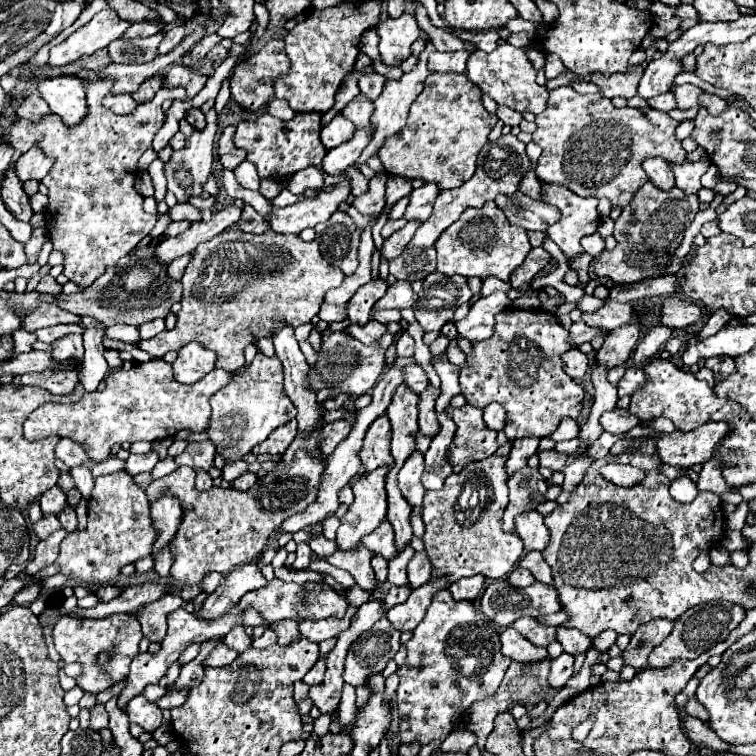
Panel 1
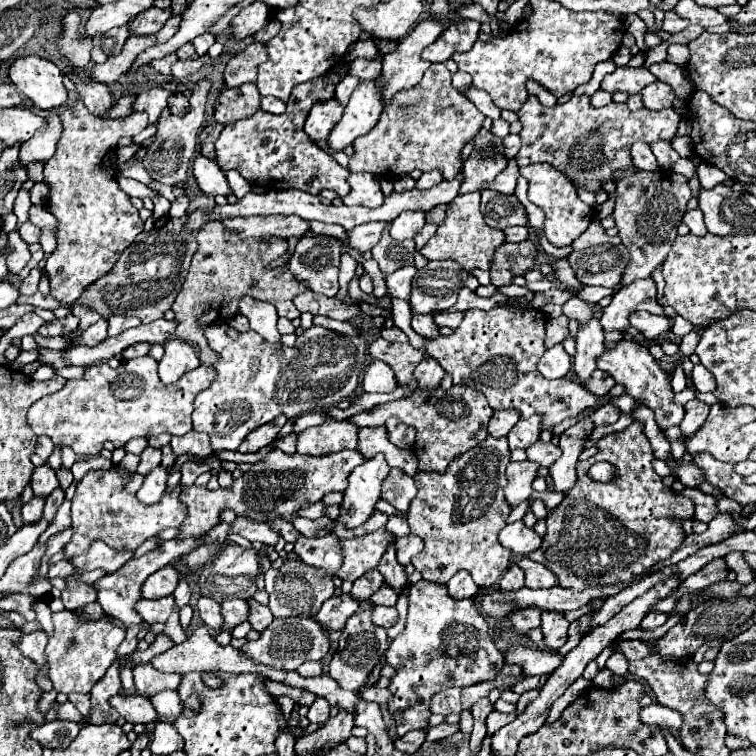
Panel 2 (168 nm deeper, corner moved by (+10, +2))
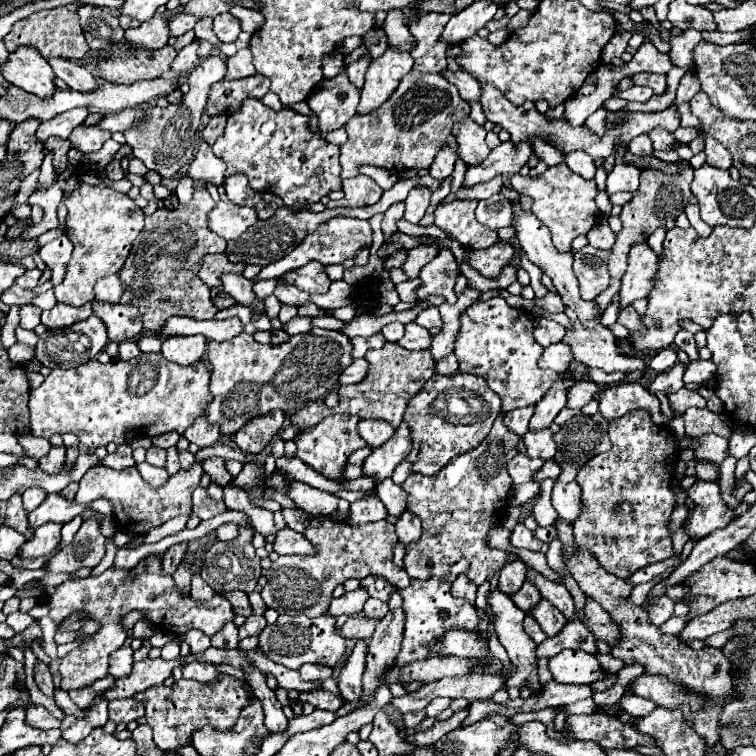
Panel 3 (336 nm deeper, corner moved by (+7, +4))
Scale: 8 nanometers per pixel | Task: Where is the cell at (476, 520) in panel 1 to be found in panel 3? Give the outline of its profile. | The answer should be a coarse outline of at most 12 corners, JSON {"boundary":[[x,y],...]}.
{"boundary":[[502,419],[434,477],[404,481],[422,537],[412,579],[476,585],[508,561],[488,547],[504,521],[506,463]]}

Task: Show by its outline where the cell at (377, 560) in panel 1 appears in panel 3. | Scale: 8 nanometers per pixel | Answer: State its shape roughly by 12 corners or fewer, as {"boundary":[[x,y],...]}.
{"boundary":[[376,575],[362,579],[370,597],[388,601],[392,585]]}

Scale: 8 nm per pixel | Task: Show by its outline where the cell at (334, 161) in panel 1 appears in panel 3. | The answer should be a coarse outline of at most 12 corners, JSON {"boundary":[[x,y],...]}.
{"boundary":[[386,49],[366,71],[356,115],[376,111],[410,73],[412,57]]}

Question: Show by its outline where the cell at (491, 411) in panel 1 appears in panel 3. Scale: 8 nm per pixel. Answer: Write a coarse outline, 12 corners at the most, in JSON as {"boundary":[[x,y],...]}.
{"boundary":[[534,407],[504,413],[502,423],[522,435],[528,431]]}

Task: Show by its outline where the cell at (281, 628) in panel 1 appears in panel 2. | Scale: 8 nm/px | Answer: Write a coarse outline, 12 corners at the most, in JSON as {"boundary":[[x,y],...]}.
{"boundary":[[247,599],[247,621],[255,631],[265,631],[273,621],[269,607]]}

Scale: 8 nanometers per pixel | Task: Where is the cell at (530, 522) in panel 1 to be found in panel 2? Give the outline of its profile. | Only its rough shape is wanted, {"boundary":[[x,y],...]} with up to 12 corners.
{"boundary":[[523,521],[505,525],[499,541],[525,557],[541,545],[535,529]]}

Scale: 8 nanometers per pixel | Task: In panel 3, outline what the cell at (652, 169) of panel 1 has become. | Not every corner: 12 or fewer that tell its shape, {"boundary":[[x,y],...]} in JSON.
{"boundary":[[638,135],[628,145],[632,155],[652,155],[652,141],[648,135]]}

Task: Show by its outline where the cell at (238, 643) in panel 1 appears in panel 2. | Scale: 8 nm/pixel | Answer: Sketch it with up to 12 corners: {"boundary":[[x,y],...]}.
{"boundary":[[199,597],[197,609],[205,625],[221,629],[221,609],[211,597]]}

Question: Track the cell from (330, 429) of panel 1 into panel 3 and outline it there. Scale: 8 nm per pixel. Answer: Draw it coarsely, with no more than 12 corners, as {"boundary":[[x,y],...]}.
{"boundary":[[328,415],[294,437],[296,455],[330,479],[364,447],[356,415]]}

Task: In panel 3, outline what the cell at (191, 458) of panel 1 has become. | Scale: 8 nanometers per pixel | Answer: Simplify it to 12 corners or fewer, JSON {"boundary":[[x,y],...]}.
{"boundary":[[202,415],[184,431],[198,447],[210,447],[220,439],[216,425]]}

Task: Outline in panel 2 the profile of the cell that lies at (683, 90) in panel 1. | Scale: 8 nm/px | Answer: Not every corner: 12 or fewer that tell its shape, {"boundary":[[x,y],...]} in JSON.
{"boundary":[[657,81],[641,91],[643,105],[659,111],[675,99],[667,83]]}

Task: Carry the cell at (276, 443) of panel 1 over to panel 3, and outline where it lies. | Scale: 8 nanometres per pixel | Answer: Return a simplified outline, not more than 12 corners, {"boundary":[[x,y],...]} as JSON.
{"boundary":[[282,411],[254,417],[234,435],[244,453],[260,453],[282,429]]}

